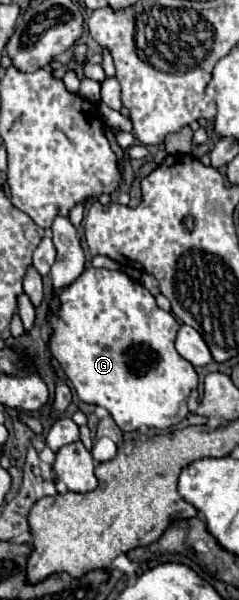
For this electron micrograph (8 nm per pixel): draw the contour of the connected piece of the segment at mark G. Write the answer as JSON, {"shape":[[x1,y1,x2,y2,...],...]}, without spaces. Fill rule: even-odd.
{"shape":[[86,268,72,284,54,294,60,304,48,312,48,324,52,328,48,348,74,384,82,402,104,406,124,432,138,430,140,426,170,428,186,418,186,402,192,388,198,386,198,374,174,348,180,324,170,312,156,306,154,296,140,282,130,280,128,274,120,270],[140,356,146,356,142,364,138,362]]}

